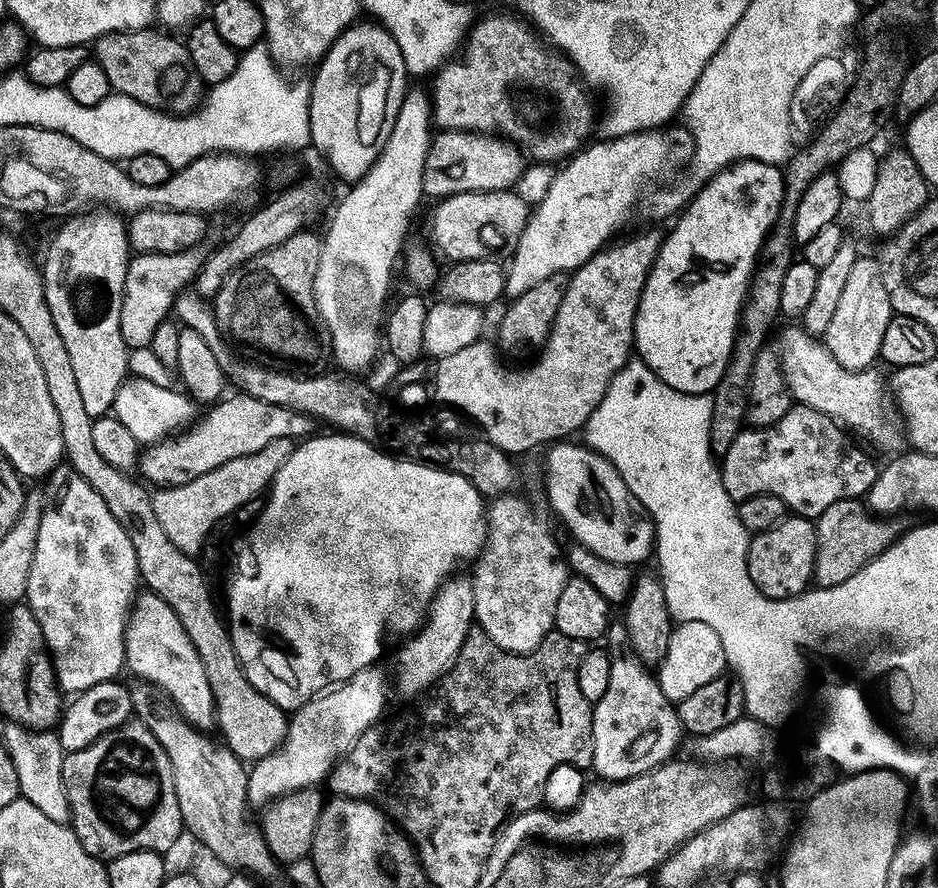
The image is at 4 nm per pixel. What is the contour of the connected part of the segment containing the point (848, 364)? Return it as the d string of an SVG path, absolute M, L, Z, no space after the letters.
M857 257L849 279L842 290L841 300L837 303L830 325L824 332L822 342L831 352L831 356L843 366L852 371L865 371L879 359L882 337L886 326L893 316L892 304L889 302L889 292L884 288L879 264L875 257Z

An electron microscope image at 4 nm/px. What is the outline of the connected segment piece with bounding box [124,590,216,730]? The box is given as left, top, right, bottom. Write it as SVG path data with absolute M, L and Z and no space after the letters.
M141 591L132 606L124 631L124 658L127 671L157 684L193 728L208 730L215 725L216 707L210 684L206 682L206 666L202 666L202 658L194 650L190 634L178 622L178 614L154 591Z

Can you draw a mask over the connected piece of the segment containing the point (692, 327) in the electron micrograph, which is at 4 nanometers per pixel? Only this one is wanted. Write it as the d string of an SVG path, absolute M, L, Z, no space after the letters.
M740 160L715 173L711 178L709 184L700 193L697 194L696 192L687 203L687 207L675 217L674 223L676 225L673 226L672 233L663 237L660 253L652 264L650 274L646 278L646 286L642 290L642 298L638 302L638 310L634 318L634 334L632 335L635 355L643 360L646 366L650 366L650 370L654 370L657 378L666 382L666 386L691 396L711 393L712 389L718 386L718 382L726 370L726 362L732 356L736 324L740 320L740 307L744 304L748 284L752 281L752 272L757 266L760 248L764 244L764 237L772 229L772 223L778 218L780 204L784 201L783 171L775 164L758 160Z

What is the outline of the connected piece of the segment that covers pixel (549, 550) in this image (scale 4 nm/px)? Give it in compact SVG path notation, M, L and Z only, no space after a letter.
M514 495L497 496L487 505L488 538L484 542L484 551L475 561L476 573L471 573L470 579L474 590L475 623L502 650L526 653L536 651L536 647L553 631L558 597L570 578L570 569L547 522L522 497Z

